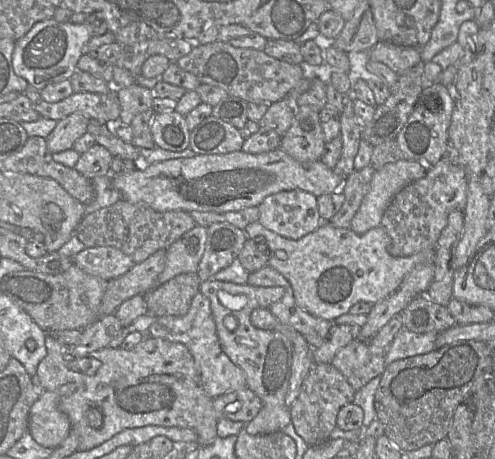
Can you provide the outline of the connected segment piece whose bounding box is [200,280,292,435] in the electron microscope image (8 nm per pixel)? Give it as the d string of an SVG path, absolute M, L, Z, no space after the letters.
M207 280L200 283L200 292L210 300L211 312L223 352L235 365L243 370L246 376L247 387L260 398L262 403L259 413L254 419L245 424L244 430L250 435L282 432L291 423L290 408L285 404L285 397L292 373L292 347L284 335L254 327L250 317L254 309L269 308L273 303L279 301L284 296L285 289L278 286L258 287L248 284L239 285L231 282Z

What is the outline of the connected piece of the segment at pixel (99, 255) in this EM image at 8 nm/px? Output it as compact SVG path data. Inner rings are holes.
M92 247L80 251L73 262L84 272L110 281L126 274L135 265L121 250L111 247Z

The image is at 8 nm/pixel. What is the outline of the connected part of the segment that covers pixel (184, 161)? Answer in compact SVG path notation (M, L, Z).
M280 148L260 154L240 150L218 155L195 155L151 165L141 164L130 173L111 175L113 187L128 202L146 204L159 212L216 213L259 206L267 196L281 191L302 190L319 197L339 191L345 179L321 160L301 163Z

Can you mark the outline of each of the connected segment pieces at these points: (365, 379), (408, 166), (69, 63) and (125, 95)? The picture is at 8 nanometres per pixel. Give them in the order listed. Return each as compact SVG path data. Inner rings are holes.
M353 339L335 354L331 364L357 391L376 376L381 376L384 361L385 354L373 353L369 342Z
M398 160L375 170L370 187L354 215L350 229L357 234L380 226L394 196L405 186L426 175L428 166L416 160Z
M54 18L40 21L15 42L13 70L38 91L48 84L69 80L77 70L83 47L90 38L89 26L85 23L57 22Z
M135 83L128 87L117 87L115 91L121 105L119 120L122 125L130 126L137 114L152 108L154 93L149 88Z

